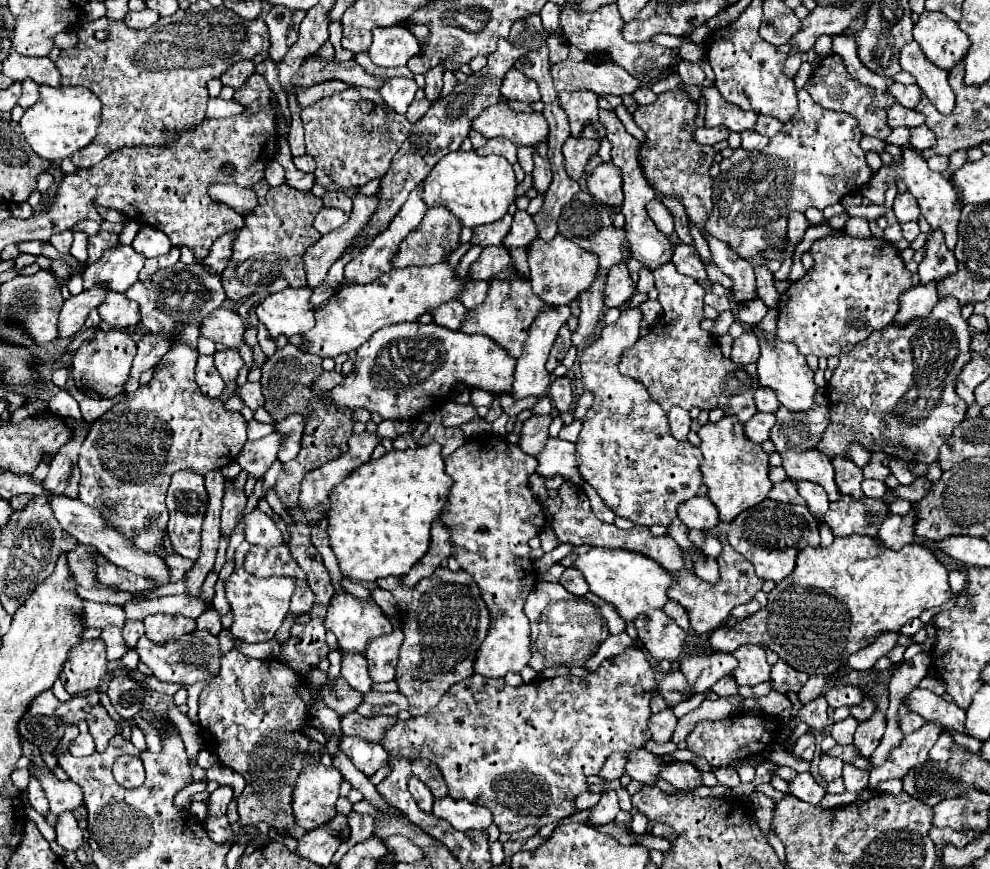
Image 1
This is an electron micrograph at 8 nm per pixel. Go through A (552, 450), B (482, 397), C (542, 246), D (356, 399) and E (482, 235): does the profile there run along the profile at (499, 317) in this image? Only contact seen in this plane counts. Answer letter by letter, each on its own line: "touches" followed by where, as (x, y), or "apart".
A: apart
B: apart
C: touches (538, 294)
D: touches (492, 339)
E: apart

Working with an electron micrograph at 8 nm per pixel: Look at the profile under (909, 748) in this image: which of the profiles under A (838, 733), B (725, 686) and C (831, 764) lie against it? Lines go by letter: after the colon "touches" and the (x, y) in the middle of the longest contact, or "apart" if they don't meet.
A: apart
B: apart
C: apart

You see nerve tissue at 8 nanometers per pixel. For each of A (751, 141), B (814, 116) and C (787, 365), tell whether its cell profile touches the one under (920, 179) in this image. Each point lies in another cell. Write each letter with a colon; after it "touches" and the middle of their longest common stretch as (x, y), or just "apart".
A: apart
B: touches (868, 182)
C: apart

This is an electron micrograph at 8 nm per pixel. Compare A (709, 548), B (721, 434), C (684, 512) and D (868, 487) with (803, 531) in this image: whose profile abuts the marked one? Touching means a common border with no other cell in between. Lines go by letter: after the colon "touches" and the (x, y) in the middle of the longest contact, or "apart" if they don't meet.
A: touches (705, 539)
B: touches (742, 512)
C: touches (704, 529)
D: apart

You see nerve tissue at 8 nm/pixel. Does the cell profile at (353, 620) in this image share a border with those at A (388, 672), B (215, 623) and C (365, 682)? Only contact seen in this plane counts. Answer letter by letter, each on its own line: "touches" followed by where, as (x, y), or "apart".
A: touches (378, 637)
B: apart
C: touches (355, 652)

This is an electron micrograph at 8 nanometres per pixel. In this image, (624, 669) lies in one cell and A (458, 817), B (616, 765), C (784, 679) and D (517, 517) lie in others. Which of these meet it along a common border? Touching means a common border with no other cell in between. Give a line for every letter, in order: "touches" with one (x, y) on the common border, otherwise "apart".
A: touches (474, 804)
B: touches (609, 755)
C: apart
D: touches (488, 676)

